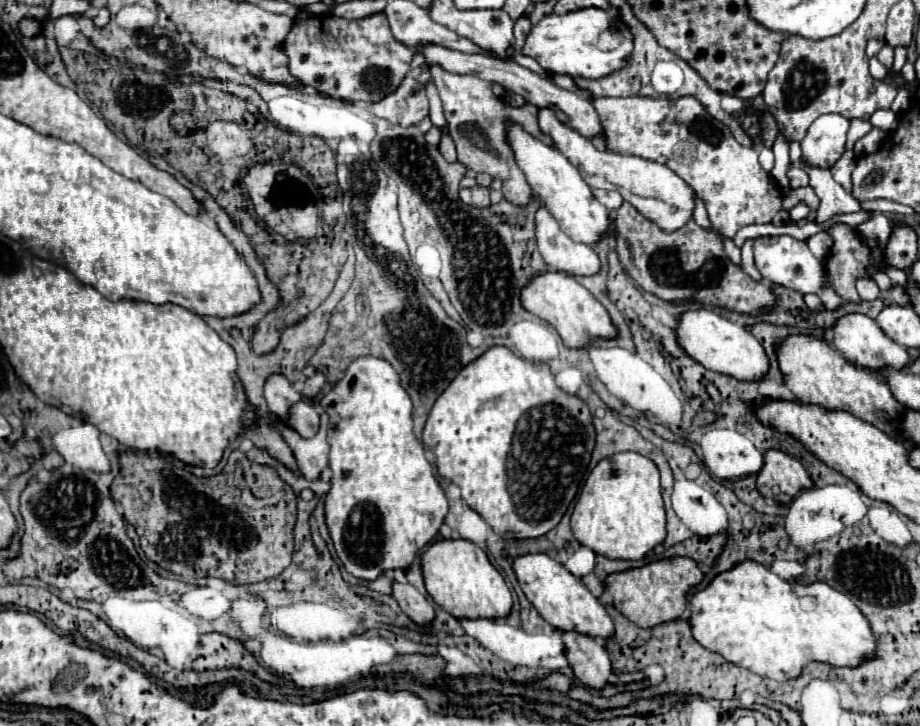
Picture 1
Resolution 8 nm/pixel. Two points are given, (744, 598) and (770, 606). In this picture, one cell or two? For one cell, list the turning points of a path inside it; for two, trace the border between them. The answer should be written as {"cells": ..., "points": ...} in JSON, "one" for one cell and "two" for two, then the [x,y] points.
{"cells":"one","points":[[755,608]]}

